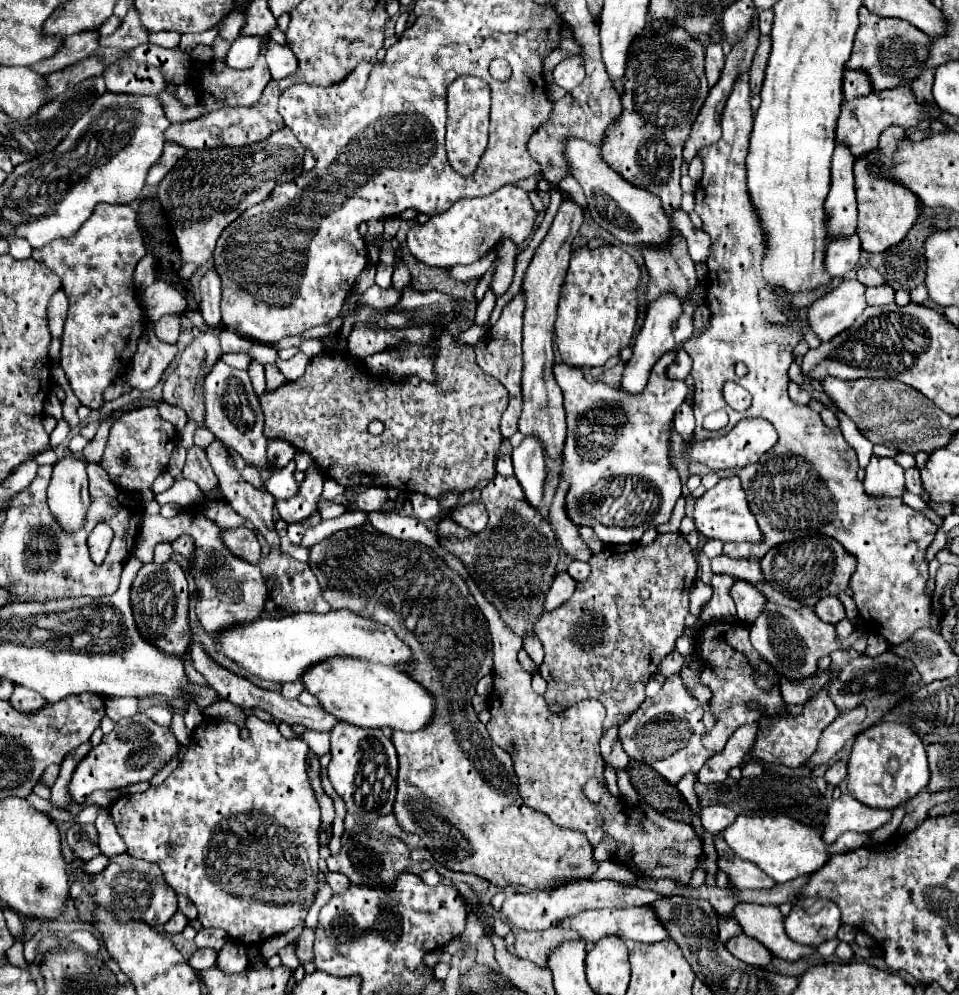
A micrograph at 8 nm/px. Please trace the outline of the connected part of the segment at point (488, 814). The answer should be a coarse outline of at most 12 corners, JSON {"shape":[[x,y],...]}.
{"shape":[[430,547],[310,549],[332,609],[386,623],[436,697],[394,731],[398,825],[516,893],[590,879],[470,705],[488,623]]}

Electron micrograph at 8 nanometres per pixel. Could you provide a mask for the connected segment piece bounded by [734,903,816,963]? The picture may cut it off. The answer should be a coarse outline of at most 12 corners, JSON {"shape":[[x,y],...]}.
{"shape":[[740,903],[734,919],[778,959],[794,963],[816,953],[790,941],[774,905]]}

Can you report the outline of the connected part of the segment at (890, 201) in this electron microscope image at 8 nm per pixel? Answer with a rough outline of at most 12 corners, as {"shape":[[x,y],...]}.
{"shape":[[854,163],[862,249],[900,243],[920,215],[916,195]]}

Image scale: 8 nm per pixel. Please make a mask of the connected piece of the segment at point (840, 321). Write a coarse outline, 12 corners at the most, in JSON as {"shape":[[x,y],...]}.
{"shape":[[844,279],[808,307],[822,343],[846,331],[866,309],[860,281]]}

